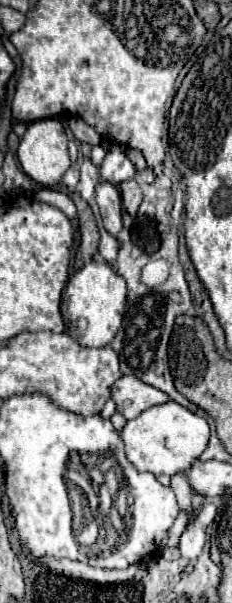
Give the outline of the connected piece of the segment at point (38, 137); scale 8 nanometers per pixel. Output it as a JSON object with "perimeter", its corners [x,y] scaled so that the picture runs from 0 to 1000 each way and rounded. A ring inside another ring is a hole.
{"perimeter":[[[220,194],[125,204],[116,217],[82,237],[73,260],[82,260],[99,284],[134,297],[177,303],[185,310],[220,310],[220,307],[254,303],[263,294],[280,290],[280,284],[306,277],[306,264],[297,264],[297,250],[289,250],[289,221],[280,221],[259,197]]]}

